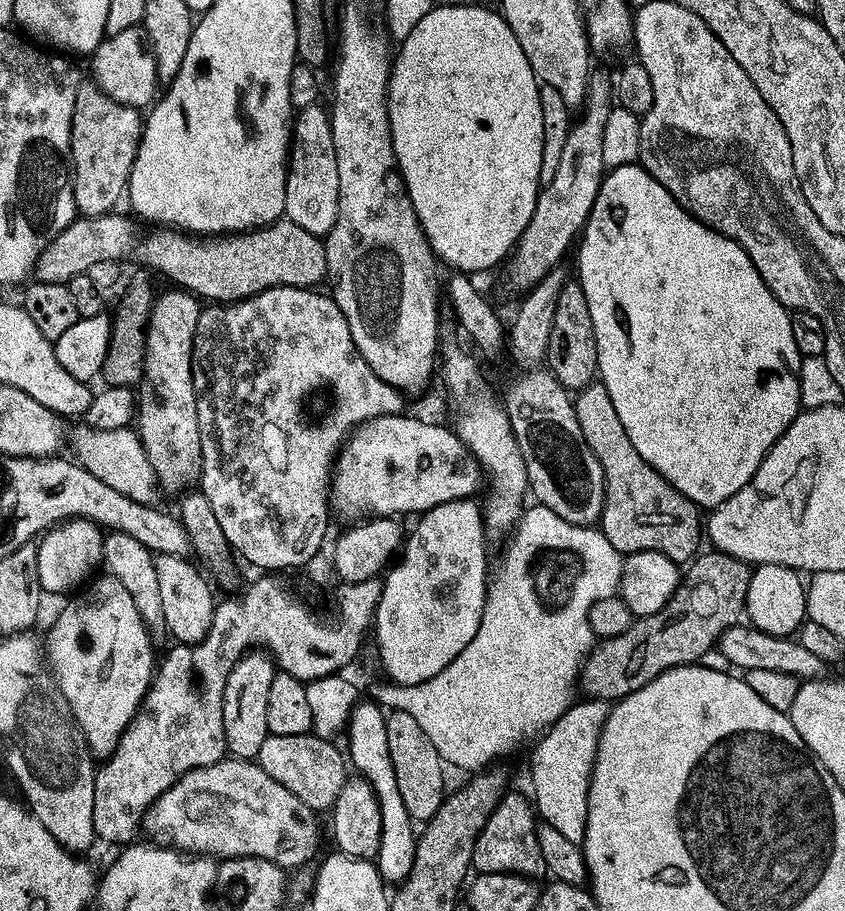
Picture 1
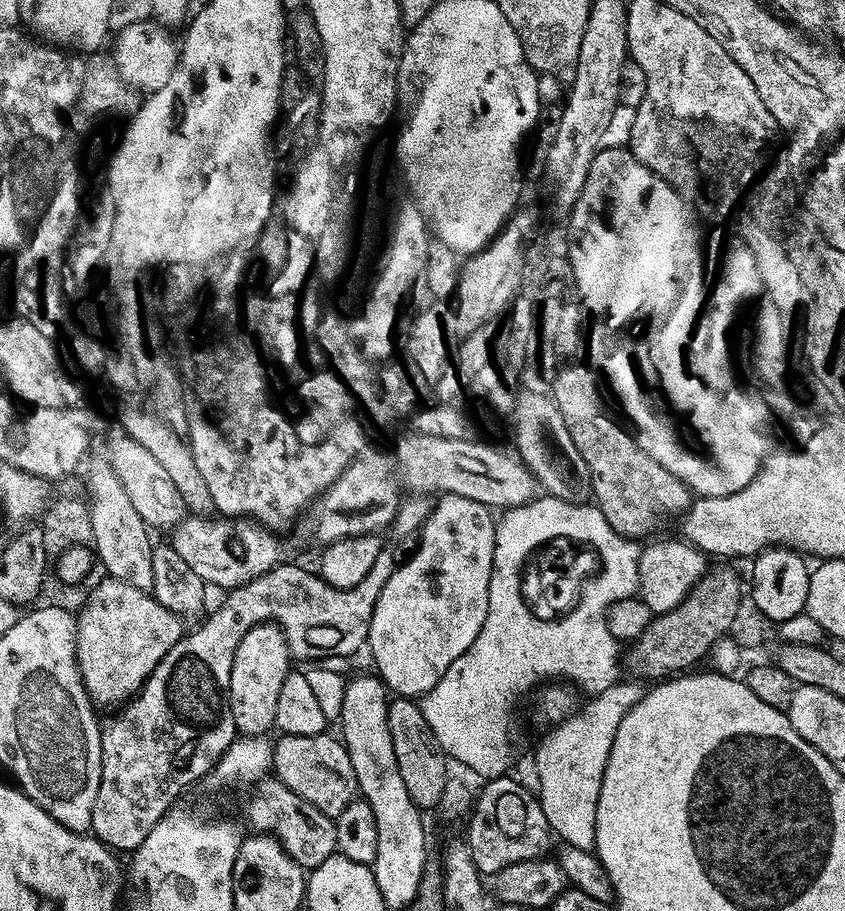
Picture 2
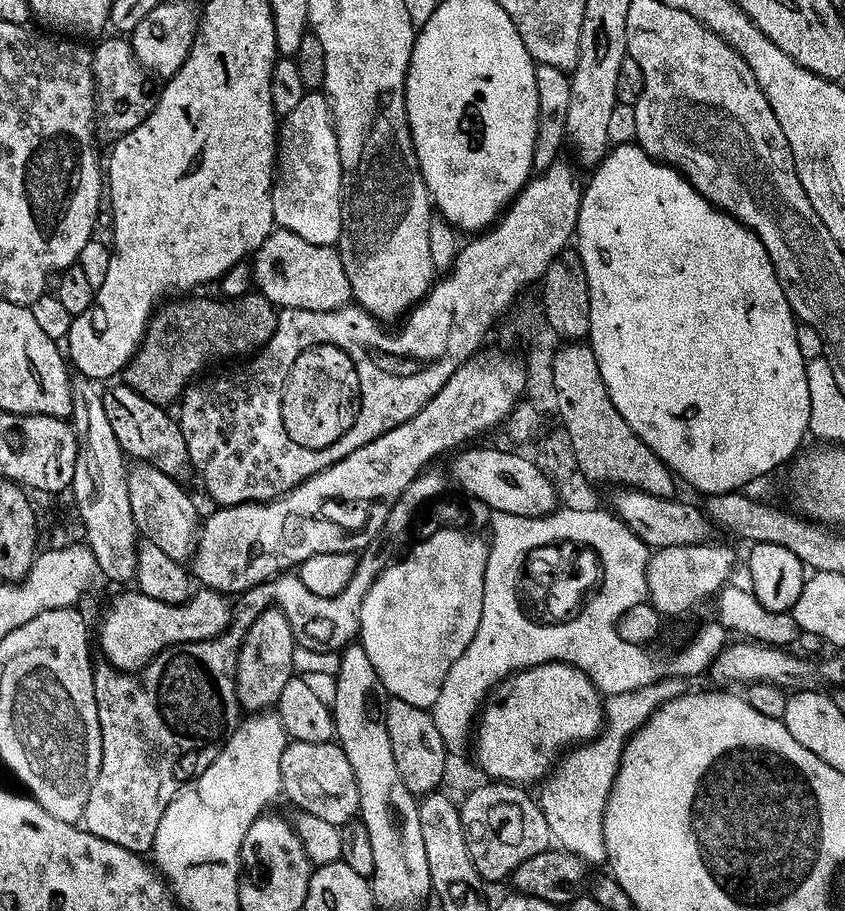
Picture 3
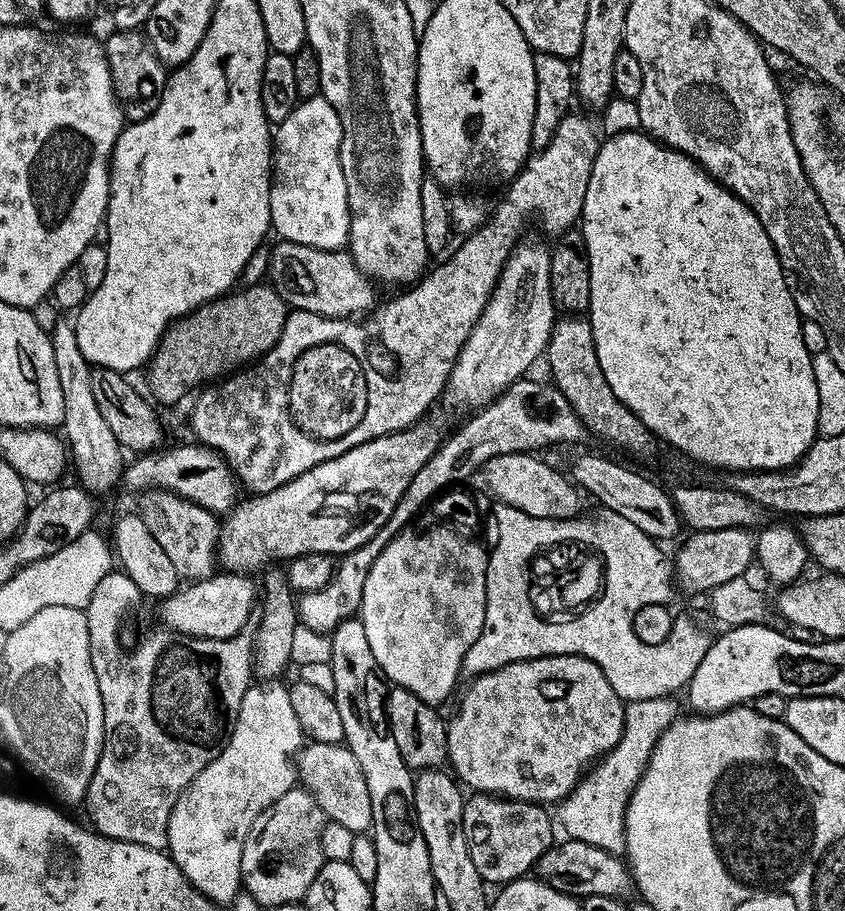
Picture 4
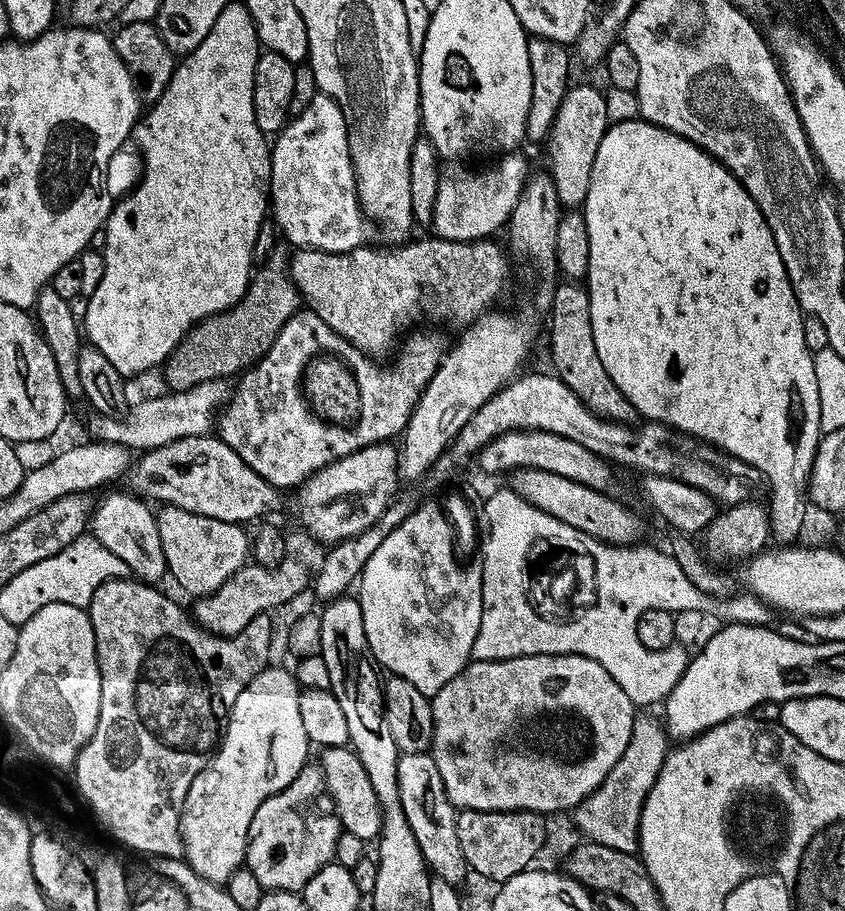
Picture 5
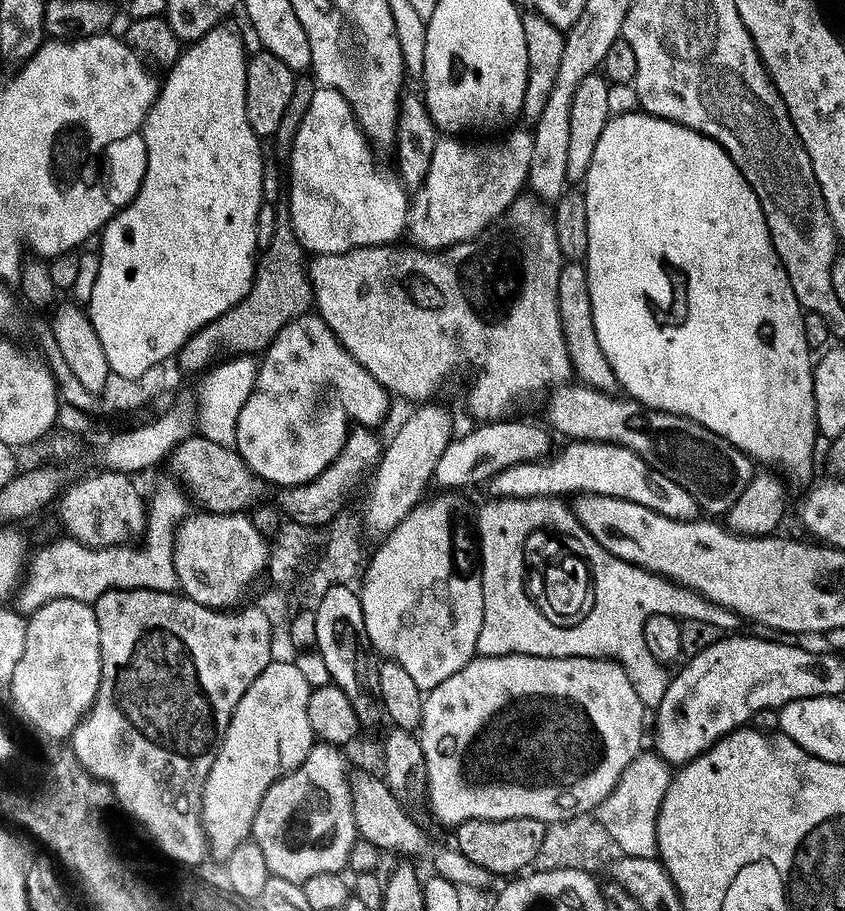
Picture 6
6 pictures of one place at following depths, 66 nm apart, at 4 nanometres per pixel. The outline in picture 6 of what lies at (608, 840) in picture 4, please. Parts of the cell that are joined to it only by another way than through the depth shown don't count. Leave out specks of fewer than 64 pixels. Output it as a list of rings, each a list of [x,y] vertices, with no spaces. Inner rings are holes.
[[[643,751],[631,760],[619,776],[614,790],[594,810],[594,818],[604,826],[617,849],[628,857],[654,858],[657,855],[657,814],[664,801],[665,790],[671,784],[672,770],[657,753],[649,752]]]

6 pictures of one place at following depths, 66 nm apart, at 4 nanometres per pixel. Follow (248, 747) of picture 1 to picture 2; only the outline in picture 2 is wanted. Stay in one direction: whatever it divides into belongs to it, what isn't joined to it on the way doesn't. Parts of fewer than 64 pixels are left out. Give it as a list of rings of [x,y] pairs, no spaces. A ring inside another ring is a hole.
[[[268,621],[256,624],[243,636],[234,652],[234,660],[231,662],[230,686],[228,687],[228,701],[231,706],[231,717],[234,718],[235,728],[239,735],[264,736],[275,725],[274,713],[278,706],[279,691],[282,683],[292,670],[291,652],[285,640],[283,627]]]

